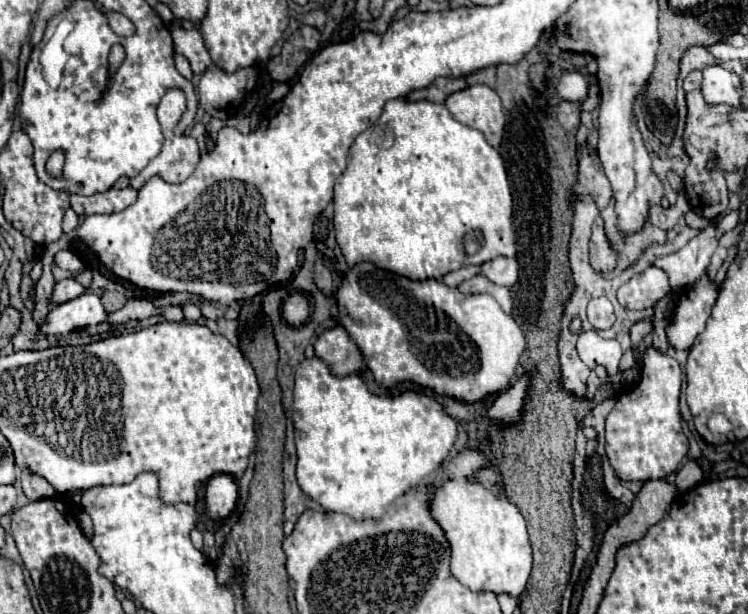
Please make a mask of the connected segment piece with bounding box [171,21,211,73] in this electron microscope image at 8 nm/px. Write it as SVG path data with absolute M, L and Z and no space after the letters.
M175 21L171 35L173 35L173 43L175 43L175 53L181 53L189 59L193 73L203 73L211 65L211 57L205 47L205 39L197 29L185 31Z

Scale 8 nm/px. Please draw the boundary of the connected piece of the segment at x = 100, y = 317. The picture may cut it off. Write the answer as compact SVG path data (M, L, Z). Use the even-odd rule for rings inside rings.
M85 293L77 299L53 307L39 327L39 335L67 335L87 325L99 325L107 317L101 301L93 293Z

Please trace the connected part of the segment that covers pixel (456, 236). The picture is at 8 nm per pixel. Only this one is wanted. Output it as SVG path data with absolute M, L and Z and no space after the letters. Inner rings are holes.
M393 99L383 109L379 121L375 127L363 131L355 143L349 149L349 163L343 175L335 183L335 197L333 197L333 227L335 227L335 239L345 255L345 261L349 267L353 267L359 261L371 261L377 267L383 267L391 273L409 277L409 279L441 279L443 275L461 269L463 265L481 265L487 263L499 255L513 257L517 253L515 247L515 231L513 231L513 197L511 187L505 171L505 163L495 147L491 147L485 139L485 135L473 127L467 127L453 119L449 109L445 105L437 105L431 101L407 101L407 99ZM383 129L389 129L395 137L383 137Z

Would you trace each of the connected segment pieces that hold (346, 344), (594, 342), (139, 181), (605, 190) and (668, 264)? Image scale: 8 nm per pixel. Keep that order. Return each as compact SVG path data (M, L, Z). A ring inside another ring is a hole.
M341 327L329 329L323 335L319 335L315 343L315 357L327 363L335 377L347 377L359 371L363 365L359 349L355 347L355 343L351 343L351 339Z
M593 329L583 331L577 341L577 353L585 365L595 369L597 365L603 365L607 369L609 377L619 375L619 361L621 361L621 345L615 339L601 339Z
M169 135L161 153L139 175L131 177L131 187L139 191L155 175L167 183L183 183L193 173L197 163L197 141L187 135Z
M583 147L579 157L579 179L575 185L575 197L589 193L599 209L605 209L611 199L611 183L603 171L597 153L591 147Z
M711 221L681 251L677 251L673 255L657 257L653 261L655 267L661 267L667 273L669 283L675 291L683 291L683 289L691 287L691 283L709 267L711 255L715 253L717 241L719 241L717 229L719 229L719 225L715 221Z

